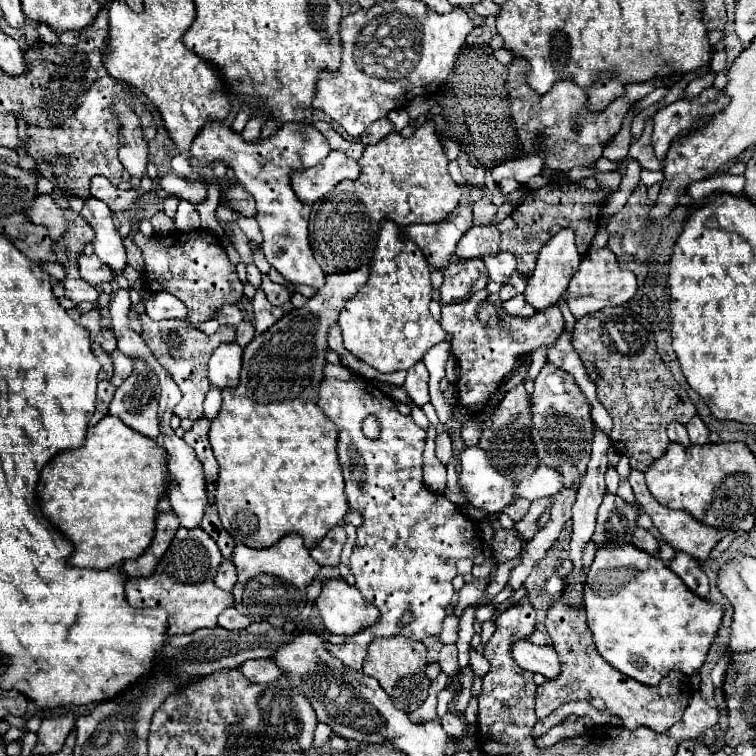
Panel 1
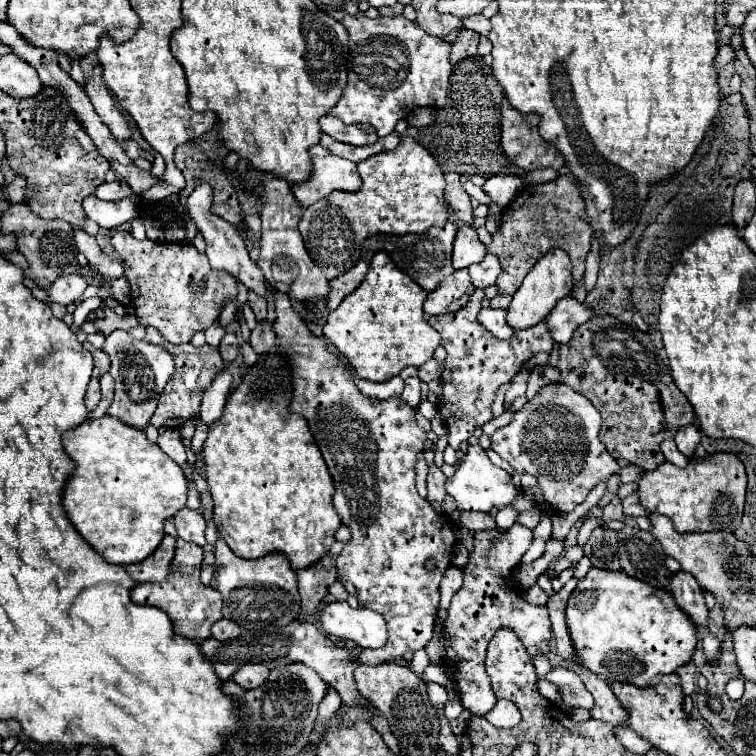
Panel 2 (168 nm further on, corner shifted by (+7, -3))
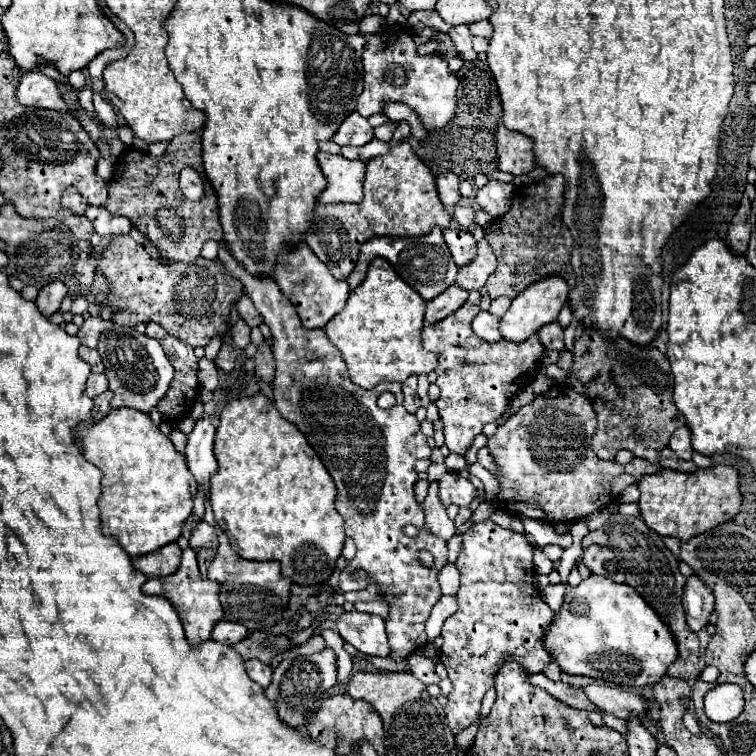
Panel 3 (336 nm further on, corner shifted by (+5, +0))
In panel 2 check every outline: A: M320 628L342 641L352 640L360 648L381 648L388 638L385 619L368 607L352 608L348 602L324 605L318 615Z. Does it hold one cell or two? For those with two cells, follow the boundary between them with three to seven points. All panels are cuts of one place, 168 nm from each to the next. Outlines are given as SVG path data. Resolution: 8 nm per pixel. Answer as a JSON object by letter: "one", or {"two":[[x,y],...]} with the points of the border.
{"A":"one"}

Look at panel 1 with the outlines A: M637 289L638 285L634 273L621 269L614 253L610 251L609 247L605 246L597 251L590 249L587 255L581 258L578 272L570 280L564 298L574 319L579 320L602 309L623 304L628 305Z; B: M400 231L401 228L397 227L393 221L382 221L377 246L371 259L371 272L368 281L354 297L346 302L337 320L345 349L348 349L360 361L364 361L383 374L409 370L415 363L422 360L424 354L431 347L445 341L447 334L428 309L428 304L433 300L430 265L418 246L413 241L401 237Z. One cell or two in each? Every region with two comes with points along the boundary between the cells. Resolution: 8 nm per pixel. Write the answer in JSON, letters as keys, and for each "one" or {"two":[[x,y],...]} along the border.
{"A":"one","B":"one"}

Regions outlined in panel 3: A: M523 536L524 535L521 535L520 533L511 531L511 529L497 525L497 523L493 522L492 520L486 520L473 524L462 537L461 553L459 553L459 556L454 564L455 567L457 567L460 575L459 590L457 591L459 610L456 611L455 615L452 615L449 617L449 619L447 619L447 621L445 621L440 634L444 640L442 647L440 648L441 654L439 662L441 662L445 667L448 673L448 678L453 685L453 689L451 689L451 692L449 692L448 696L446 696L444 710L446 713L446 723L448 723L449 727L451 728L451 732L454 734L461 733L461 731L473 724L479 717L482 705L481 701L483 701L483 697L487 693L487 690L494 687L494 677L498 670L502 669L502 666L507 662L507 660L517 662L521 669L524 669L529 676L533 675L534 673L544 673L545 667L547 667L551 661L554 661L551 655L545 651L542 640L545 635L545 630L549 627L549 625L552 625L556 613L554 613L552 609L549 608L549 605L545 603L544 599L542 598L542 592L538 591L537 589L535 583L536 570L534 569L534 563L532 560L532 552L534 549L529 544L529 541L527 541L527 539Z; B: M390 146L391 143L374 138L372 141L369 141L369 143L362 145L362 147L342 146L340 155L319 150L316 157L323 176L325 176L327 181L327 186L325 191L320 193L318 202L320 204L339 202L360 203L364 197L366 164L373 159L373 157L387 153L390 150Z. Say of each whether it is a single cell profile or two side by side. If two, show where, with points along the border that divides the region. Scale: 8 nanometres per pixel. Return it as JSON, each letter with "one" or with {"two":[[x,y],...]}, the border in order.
{"A":"one","B":{"two":[[340,155],[342,154],[346,158],[358,159],[366,163]]}}

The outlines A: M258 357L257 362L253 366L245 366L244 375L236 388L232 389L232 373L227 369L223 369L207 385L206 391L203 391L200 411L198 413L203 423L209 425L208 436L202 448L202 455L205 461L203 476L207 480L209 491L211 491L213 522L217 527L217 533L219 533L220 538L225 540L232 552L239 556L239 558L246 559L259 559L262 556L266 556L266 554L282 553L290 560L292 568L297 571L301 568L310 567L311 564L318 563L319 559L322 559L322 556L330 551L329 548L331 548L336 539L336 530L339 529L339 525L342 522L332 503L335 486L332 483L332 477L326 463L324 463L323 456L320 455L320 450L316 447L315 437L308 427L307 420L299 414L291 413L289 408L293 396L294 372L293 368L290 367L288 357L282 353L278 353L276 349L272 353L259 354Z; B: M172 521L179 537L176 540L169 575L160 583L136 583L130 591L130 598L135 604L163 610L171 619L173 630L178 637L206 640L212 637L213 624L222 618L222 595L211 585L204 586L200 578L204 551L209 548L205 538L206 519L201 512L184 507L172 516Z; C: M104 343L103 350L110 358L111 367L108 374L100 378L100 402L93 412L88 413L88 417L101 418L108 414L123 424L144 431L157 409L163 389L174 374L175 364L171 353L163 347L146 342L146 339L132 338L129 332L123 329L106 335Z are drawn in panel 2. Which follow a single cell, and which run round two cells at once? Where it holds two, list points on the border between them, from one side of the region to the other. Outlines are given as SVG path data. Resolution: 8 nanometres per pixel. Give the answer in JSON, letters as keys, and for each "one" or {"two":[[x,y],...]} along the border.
{"A":{"two":[[232,389],[226,398],[220,416],[209,425]]},"B":{"two":[[178,538],[181,537],[187,542],[196,543],[204,550]]},"C":{"two":[[108,372],[114,386],[113,399],[108,405],[106,413]]}}

